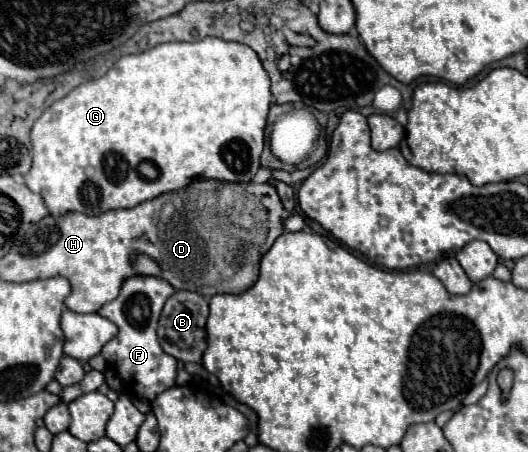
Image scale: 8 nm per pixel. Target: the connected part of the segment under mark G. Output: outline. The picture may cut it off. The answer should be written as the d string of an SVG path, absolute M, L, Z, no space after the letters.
M204 38L198 42L166 42L158 44L142 54L122 56L112 70L100 70L84 84L74 86L62 98L58 98L36 122L30 132L32 140L32 168L24 176L26 186L40 194L52 216L64 216L68 212L82 212L86 216L100 216L116 208L134 208L150 198L156 198L164 192L178 190L186 186L192 178L214 178L224 182L250 182L260 168L260 152L264 146L264 126L270 108L270 78L262 68L256 52L238 42L226 42L220 38Z

